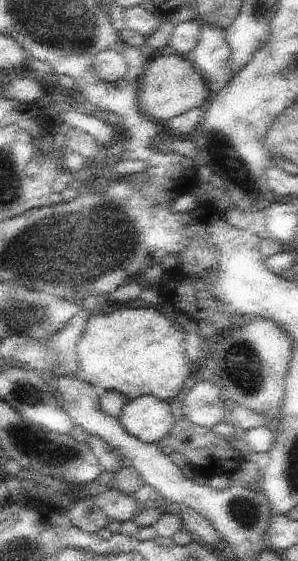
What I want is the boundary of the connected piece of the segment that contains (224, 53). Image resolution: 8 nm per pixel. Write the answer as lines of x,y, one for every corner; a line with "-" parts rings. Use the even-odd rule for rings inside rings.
217,23
201,25
198,45
190,57
204,76
212,96
235,76
229,68
229,55
225,29

